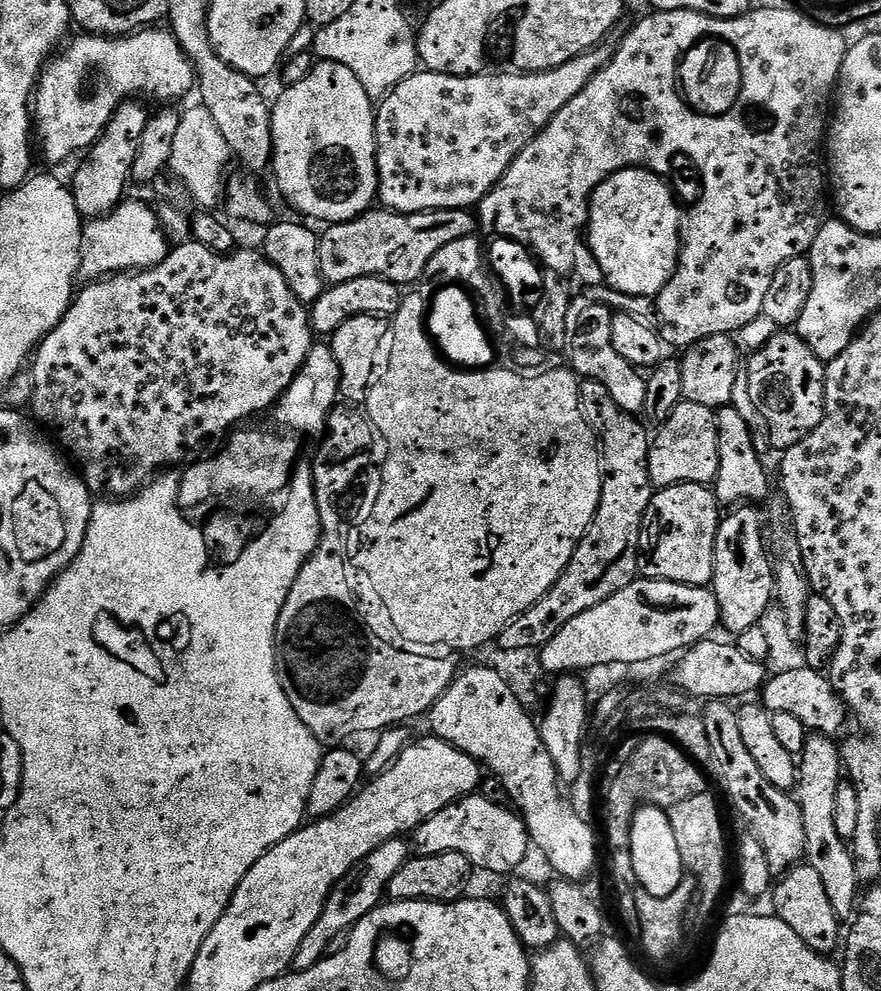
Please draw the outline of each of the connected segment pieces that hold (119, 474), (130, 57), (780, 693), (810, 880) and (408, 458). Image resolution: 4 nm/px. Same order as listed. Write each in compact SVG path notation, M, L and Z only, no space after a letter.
M195 242L177 244L180 245L177 248L175 245L166 259L161 264L155 264L153 268L136 270L131 274L113 274L99 282L87 283L84 289L81 287L75 293L72 305L68 307L68 313L62 317L59 326L40 341L30 364L31 415L55 437L59 447L75 461L80 475L84 477L84 485L96 498L127 498L136 495L161 470L187 465L193 459L192 452L199 450L203 440L235 429L239 425L236 423L247 416L256 416L268 407L269 411L294 382L314 343L309 309L296 297L282 270L278 270L278 266L269 262L263 251L236 250L225 254L212 252L206 246Z
M160 26L134 32L131 36L80 34L70 44L45 67L34 93L34 132L38 137L39 147L40 144L44 147L45 158L52 164L60 164L71 156L79 157L87 153L103 136L104 127L111 122L120 104L131 101L135 92L144 91L156 100L164 100L160 102L176 102L172 100L182 99L198 84L196 68L190 58L171 31L164 29L163 32Z
M807 666L800 668L788 668L785 672L780 672L777 676L769 675L764 681L762 689L762 703L767 712L778 714L791 714L798 718L798 722L804 724L805 729L822 736L839 737L839 732L843 730L844 723L849 723L850 713L844 707L844 699L834 690L831 679L824 672L819 672Z
M807 862L783 873L775 881L770 893L771 900L776 907L773 908L774 915L782 922L786 922L786 926L790 926L790 930L794 930L794 934L798 934L798 938L802 938L802 942L810 946L810 950L832 954L836 947L837 949L841 947L842 921L838 918L838 914L834 914L834 906L830 906L830 897L826 894L826 886L822 886L821 876Z
M409 291L404 298L404 304L398 310L398 314L391 317L392 337L394 338L394 346L390 346L390 362L386 366L386 370L382 374L382 378L378 378L378 382L374 382L374 386L370 386L370 394L366 398L363 407L366 409L366 415L371 420L376 431L384 437L385 444L388 445L388 461L384 463L384 471L389 481L396 480L396 484L385 482L382 490L378 494L378 502L374 502L374 514L370 514L370 519L362 522L362 526L352 536L351 555L358 557L368 563L373 571L373 579L376 580L376 588L380 588L380 596L384 596L384 600L388 600L388 608L392 608L392 616L396 616L396 624L400 624L400 632L404 632L404 636L412 636L412 640L428 640L427 645L435 649L439 644L453 644L460 652L468 652L471 648L480 648L483 644L488 644L497 639L500 633L504 631L507 624L516 620L523 614L527 608L532 608L541 600L547 592L552 589L554 582L558 582L558 578L566 570L566 566L570 562L570 558L574 558L574 550L582 542L582 538L586 534L586 530L590 526L590 522L594 518L594 514L598 510L598 502L602 494L602 452L598 447L595 432L588 425L588 419L584 417L584 407L580 404L580 386L581 377L577 376L572 369L562 373L560 369L555 370L552 376L543 375L542 381L535 380L519 380L517 376L507 376L507 374L490 374L490 376L480 377L464 377L450 374L450 366L443 356L437 352L437 346L433 343L429 331L426 327L426 317L429 313L430 296L424 292Z

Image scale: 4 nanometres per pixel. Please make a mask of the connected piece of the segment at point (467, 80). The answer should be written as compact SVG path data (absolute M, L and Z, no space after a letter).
M609 38L603 44L597 44L595 48L582 53L578 58L570 58L570 62L545 72L517 72L509 70L509 72L496 72L493 76L488 76L489 74L447 76L437 72L417 70L410 78L403 80L385 100L379 101L376 108L376 173L380 179L380 187L378 189L379 203L384 203L381 205L393 212L433 212L434 210L446 210L447 208L475 209L479 205L480 200L486 198L486 194L490 194L492 187L510 170L514 158L518 158L518 154L522 154L522 150L526 150L529 142L555 118L558 110L562 110L562 106L566 106L566 102L570 102L570 98L578 98L578 94L582 89L606 67L612 60L617 47L617 41Z

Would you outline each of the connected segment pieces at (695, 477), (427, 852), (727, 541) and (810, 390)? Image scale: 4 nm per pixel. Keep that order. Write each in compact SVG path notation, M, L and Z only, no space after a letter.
M683 400L670 414L665 424L659 425L660 432L651 437L648 449L650 478L657 489L671 484L711 485L718 474L718 434L713 409L698 406L698 402Z
M481 794L467 797L467 804L468 820L437 819L435 822L421 824L414 833L415 851L421 856L437 856L447 852L462 854L471 860L473 868L490 870L496 878L522 867L530 849L528 827L524 824L523 816L511 807L488 801Z
M736 506L732 512L723 517L720 529L716 535L716 553L714 554L714 574L712 575L711 589L718 598L720 607L720 623L723 631L739 634L757 627L760 620L768 612L768 607L773 607L774 593L776 591L776 577L774 575L774 564L770 559L770 548L764 545L764 524L760 516L752 506Z
M792 330L777 331L764 348L751 353L749 360L752 361L747 361L746 371L750 398L754 398L754 406L758 406L766 426L770 426L773 449L783 450L802 442L824 417L825 361L816 357Z

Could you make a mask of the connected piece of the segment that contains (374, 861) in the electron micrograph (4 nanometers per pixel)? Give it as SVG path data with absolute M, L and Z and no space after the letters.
M397 838L378 846L378 850L374 850L362 862L355 864L334 886L318 922L314 922L314 926L310 926L306 938L302 938L302 946L298 946L298 954L294 954L292 959L291 971L305 972L313 968L328 955L327 947L338 934L351 932L358 921L366 918L366 914L370 914L375 908L379 908L385 899L390 878L394 878L394 874L398 874L400 867L409 858L409 841L404 838Z

